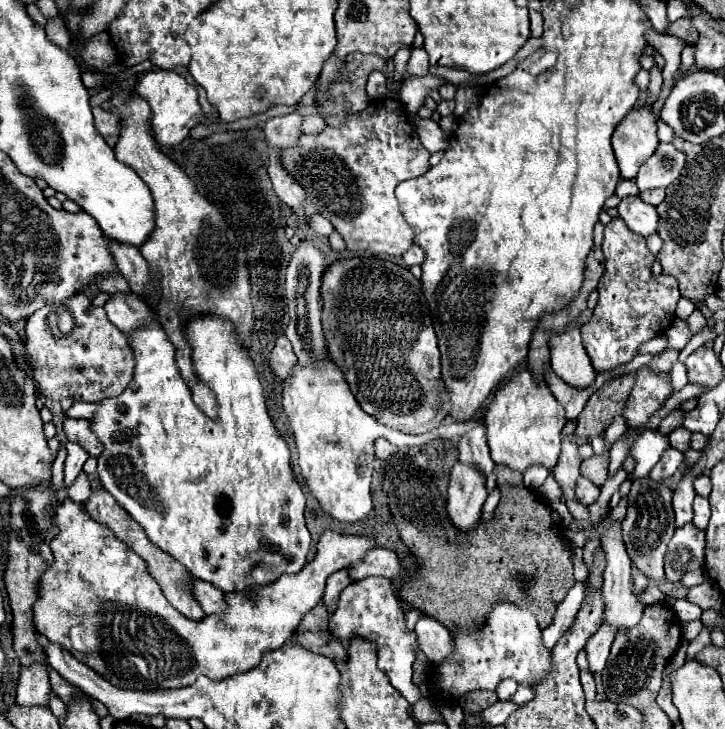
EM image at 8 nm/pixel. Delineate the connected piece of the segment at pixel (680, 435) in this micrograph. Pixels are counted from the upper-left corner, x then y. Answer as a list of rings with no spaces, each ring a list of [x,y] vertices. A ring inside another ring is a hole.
[[[684,427],[676,428],[670,432],[670,444],[672,447],[685,452],[690,449],[692,433]]]

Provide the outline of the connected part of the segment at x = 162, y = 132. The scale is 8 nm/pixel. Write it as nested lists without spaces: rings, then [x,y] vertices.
[[[150,70],[142,74],[136,82],[134,92],[150,104],[150,130],[158,146],[176,146],[180,144],[192,126],[198,124],[202,108],[198,104],[198,92],[182,76],[172,70]]]

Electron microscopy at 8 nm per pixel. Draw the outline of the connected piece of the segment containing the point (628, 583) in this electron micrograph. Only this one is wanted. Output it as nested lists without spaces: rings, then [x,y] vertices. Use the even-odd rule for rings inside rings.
[[[612,522],[606,526],[606,532],[602,534],[604,540],[604,552],[606,552],[606,570],[604,570],[604,600],[606,600],[606,612],[604,612],[604,622],[616,626],[618,630],[632,628],[640,622],[644,604],[636,600],[632,592],[632,576],[630,576],[630,556],[626,554],[626,546],[622,542],[622,524]]]

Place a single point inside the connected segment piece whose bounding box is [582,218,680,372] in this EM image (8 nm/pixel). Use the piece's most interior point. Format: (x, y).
(634, 306)

